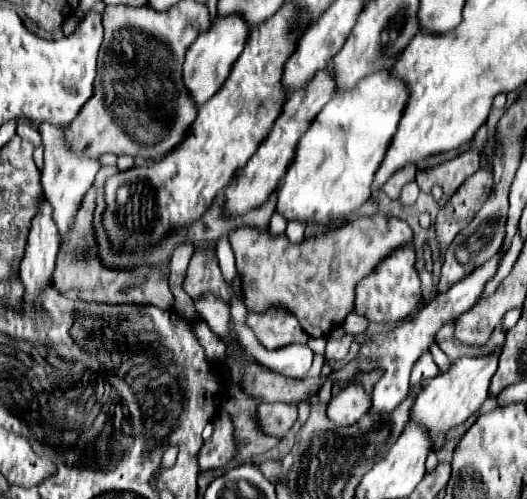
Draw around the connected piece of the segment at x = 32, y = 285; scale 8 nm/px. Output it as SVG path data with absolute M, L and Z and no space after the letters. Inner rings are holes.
M42 193L42 201L38 201L38 213L30 225L30 233L26 239L26 253L20 265L20 279L26 287L26 299L34 301L34 297L50 285L50 275L54 271L54 261L58 253L58 229L52 219L50 203Z

